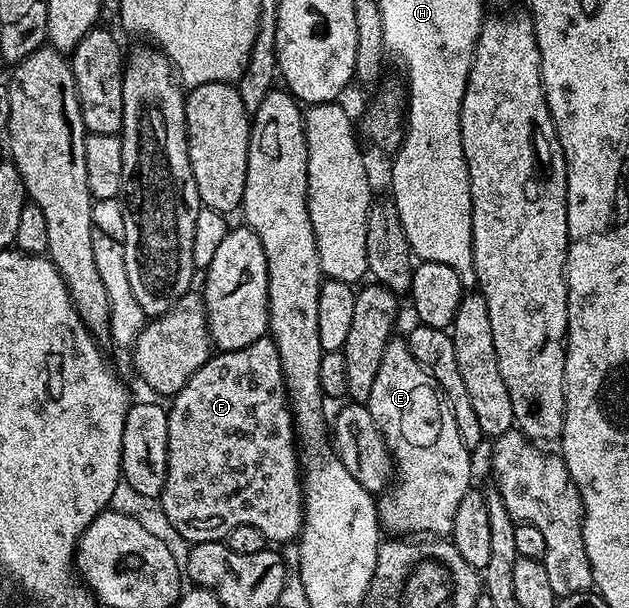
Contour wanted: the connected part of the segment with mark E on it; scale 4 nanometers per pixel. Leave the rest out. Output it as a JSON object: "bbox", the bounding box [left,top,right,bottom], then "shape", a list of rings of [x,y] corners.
{"bbox":[369,338,471,538],"shape":[[[392,338],[384,350],[384,359],[380,362],[380,371],[376,374],[376,383],[372,385],[369,410],[382,431],[382,437],[394,459],[396,479],[385,494],[377,497],[378,523],[387,533],[410,538],[415,534],[425,534],[430,538],[446,538],[453,533],[456,508],[466,492],[471,491],[470,456],[471,449],[462,441],[460,430],[456,426],[454,411],[446,401],[438,383],[430,376],[429,370],[420,366],[412,354],[405,339]]]}

